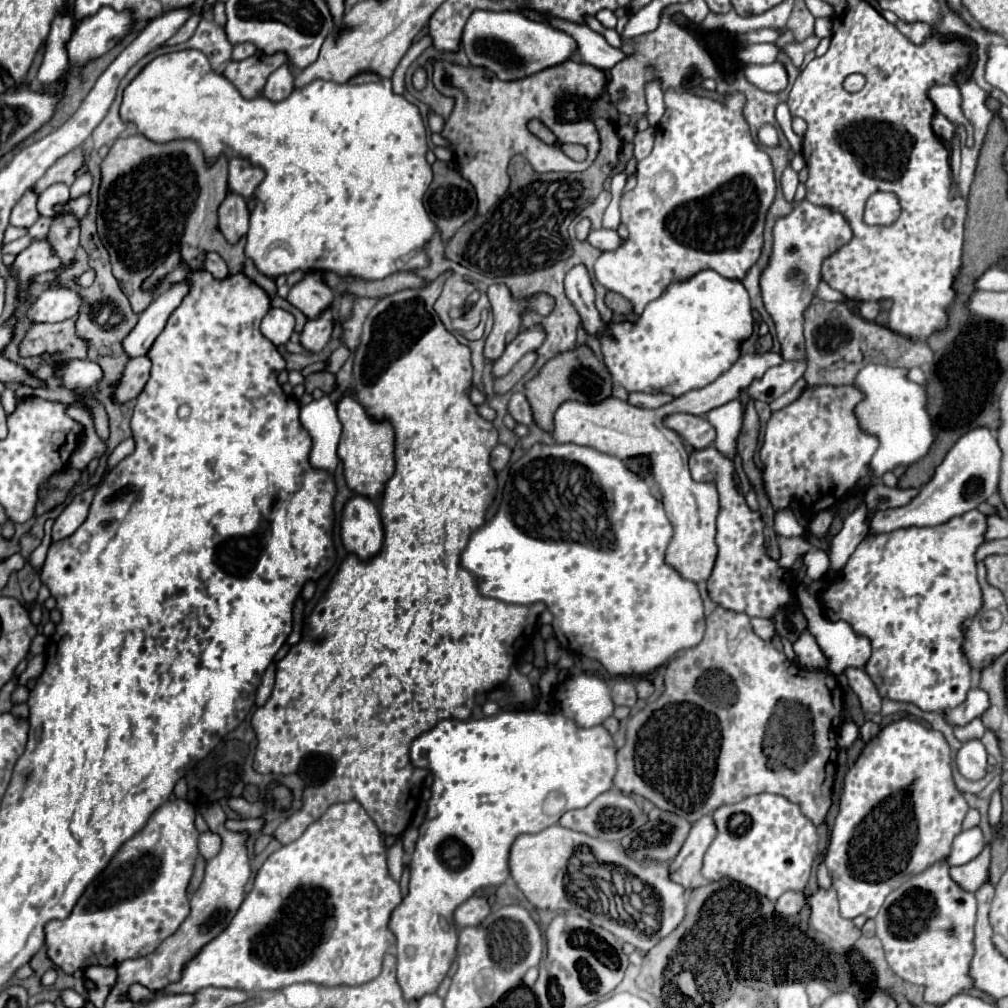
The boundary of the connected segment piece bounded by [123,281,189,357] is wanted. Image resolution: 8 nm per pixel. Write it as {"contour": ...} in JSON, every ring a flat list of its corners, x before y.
{"contour":[[181,281,181,283,171,283,171,285,163,287,155,295,153,303,139,315,137,327,125,337,123,347,129,357,145,355,151,349,155,339,163,331,169,315,181,305,181,301,187,293,189,293,189,283]]}

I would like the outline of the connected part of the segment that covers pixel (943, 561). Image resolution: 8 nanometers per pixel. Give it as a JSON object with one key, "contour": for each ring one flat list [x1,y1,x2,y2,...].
{"contour":[[977,509,936,527,901,528,891,533,877,533,865,539,839,579,821,595,829,621,845,621,857,635,871,639,873,655,865,671,877,683,883,697,913,703,923,711,943,711,965,701,971,689,973,669,961,655,961,623,981,609,981,589,977,583,975,551,985,541,985,515]]}

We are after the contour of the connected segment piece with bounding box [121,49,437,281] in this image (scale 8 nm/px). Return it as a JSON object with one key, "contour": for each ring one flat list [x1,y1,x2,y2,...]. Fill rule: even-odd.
{"contour":[[189,49,189,51,167,53,167,55,153,59,125,89,123,103,121,103,121,117,129,123,135,123,139,133,145,135,147,139,155,141,155,143,167,143,169,139,193,139,193,141,199,141,199,145,203,143,203,155,205,155,207,167,211,167,217,161,219,155,227,155,229,159,231,157,247,159,255,167,261,167,265,171,265,179,255,189,255,209,250,214,245,255,267,277,289,275,291,271,301,269,303,273,333,271,341,277,351,275,351,277,357,277,357,279,363,279,363,281,377,281,377,279,385,279,385,277,389,277,397,271,417,271,417,269,423,269,423,267,429,265,429,259,427,259,427,253,423,251,423,245,433,237,433,233,437,231,437,225,431,221,431,217,429,217,429,213,423,205,423,195,433,181,431,165,425,159,425,155,427,155,427,131,425,131,425,123,423,123,423,117,419,113,419,107,409,103,403,95,393,93,391,79,381,79,377,83,363,83,363,85,349,85,349,83,333,83,333,81,315,79,309,85,305,85,303,89,295,89,287,99,283,99,279,103,273,103,273,101,265,99,263,95,257,95,249,101,249,99,241,97,241,93,233,87,231,81,227,81,223,75,217,75,211,69,207,57,201,51],[415,249,417,249,417,255,403,261,403,255,407,255,409,251,415,251]]}

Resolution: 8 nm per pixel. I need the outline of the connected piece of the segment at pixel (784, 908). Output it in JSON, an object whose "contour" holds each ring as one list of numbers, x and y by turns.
{"contour":[[785,893,775,903,775,909,781,915,797,915,799,909,803,907,803,903,805,903,805,895,803,893]]}

